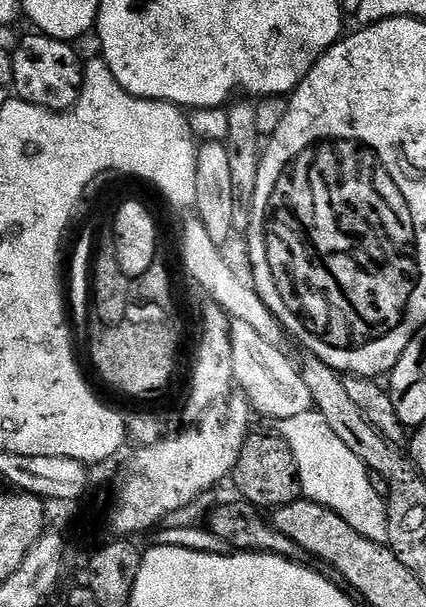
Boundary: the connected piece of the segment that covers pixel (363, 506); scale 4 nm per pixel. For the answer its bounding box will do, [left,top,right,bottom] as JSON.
[275,410,386,543]

